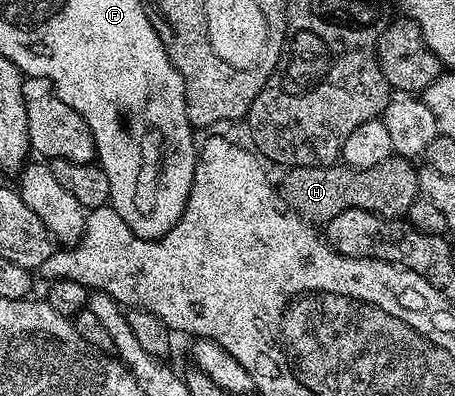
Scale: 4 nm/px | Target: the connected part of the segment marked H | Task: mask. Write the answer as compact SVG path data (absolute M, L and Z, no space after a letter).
M391 156L384 164L376 164L373 168L352 168L345 164L332 166L296 166L285 171L286 179L280 182L280 197L300 218L311 224L325 224L332 216L340 216L340 212L348 212L348 208L360 208L381 218L405 219L409 215L412 204L419 198L418 166L411 159Z

